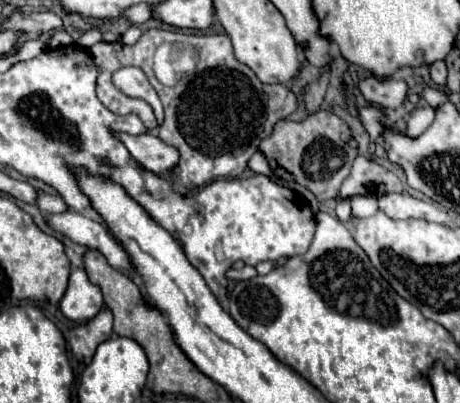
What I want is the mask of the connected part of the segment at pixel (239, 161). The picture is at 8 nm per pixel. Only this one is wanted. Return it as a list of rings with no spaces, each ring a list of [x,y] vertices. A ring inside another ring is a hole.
[[[149,29],[141,35],[141,39],[135,45],[123,45],[119,41],[111,45],[117,47],[107,47],[105,53],[95,53],[93,57],[103,59],[105,55],[109,73],[127,65],[141,67],[147,73],[151,85],[159,93],[159,99],[165,107],[165,121],[159,127],[159,139],[167,145],[177,147],[181,153],[179,165],[173,169],[173,189],[183,195],[191,195],[215,177],[239,177],[247,167],[247,159],[257,151],[259,141],[273,133],[277,121],[287,119],[297,109],[297,97],[293,89],[281,83],[261,83],[247,65],[239,63],[233,57],[231,41],[227,35],[181,37],[181,33]],[[169,35],[173,41],[191,43],[199,51],[197,75],[193,75],[193,79],[189,81],[177,83],[175,87],[161,85],[151,69],[155,49],[163,41],[169,41]]]

